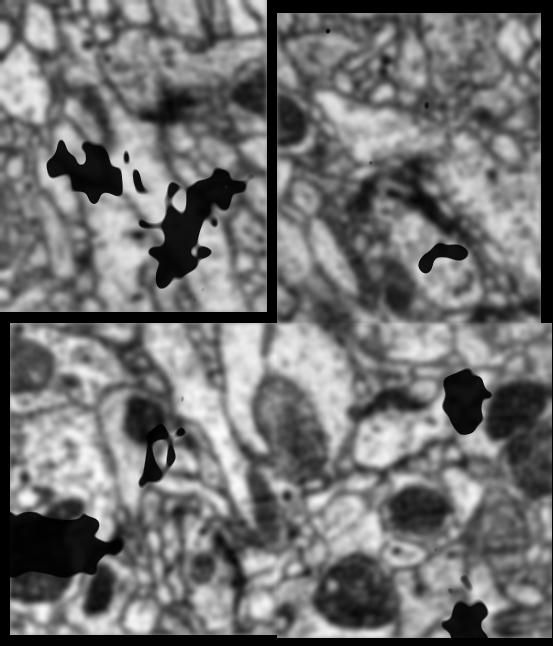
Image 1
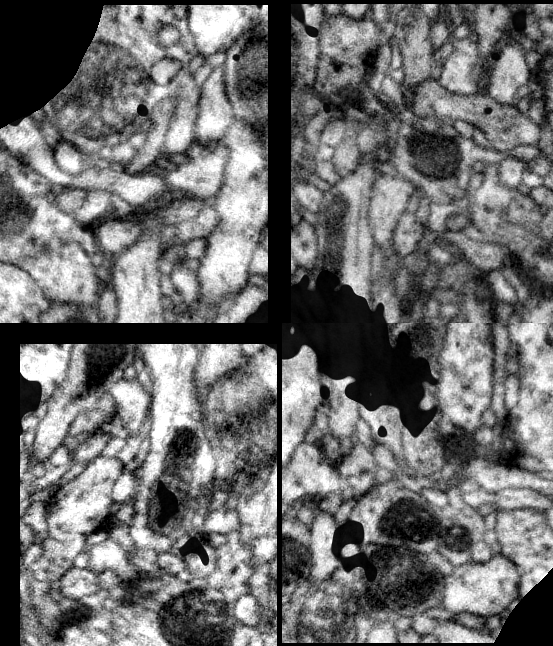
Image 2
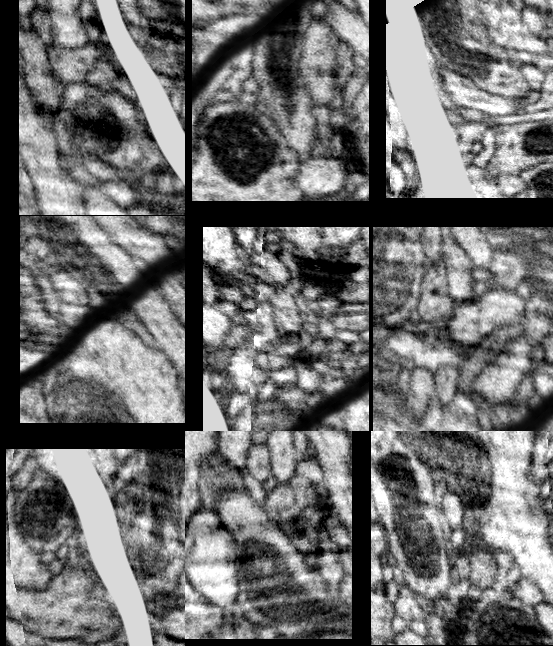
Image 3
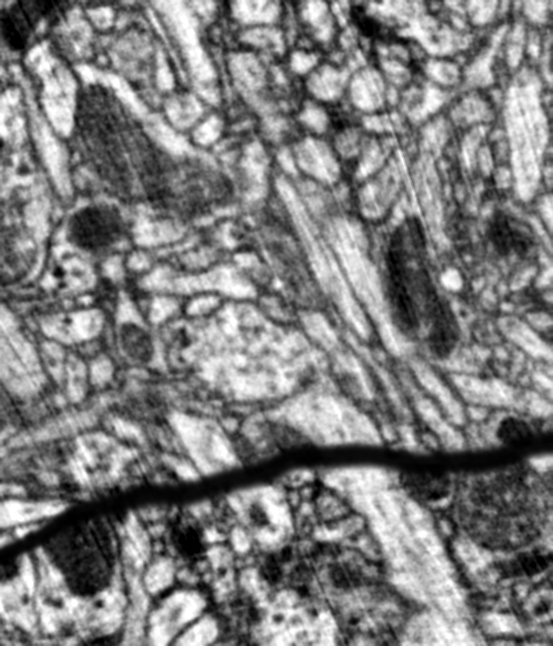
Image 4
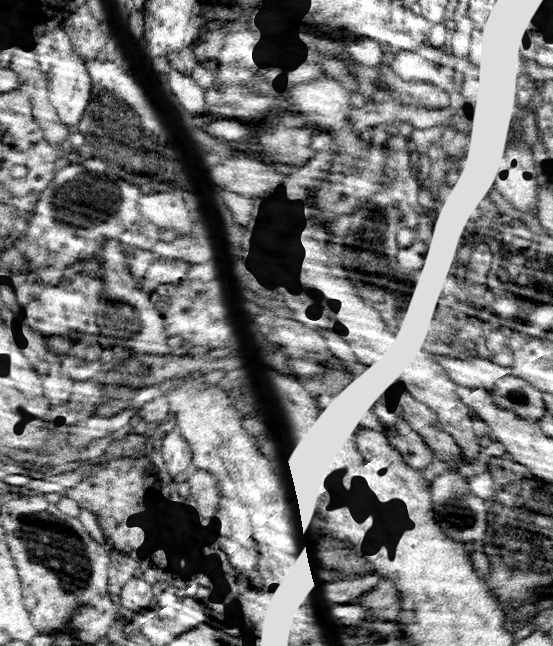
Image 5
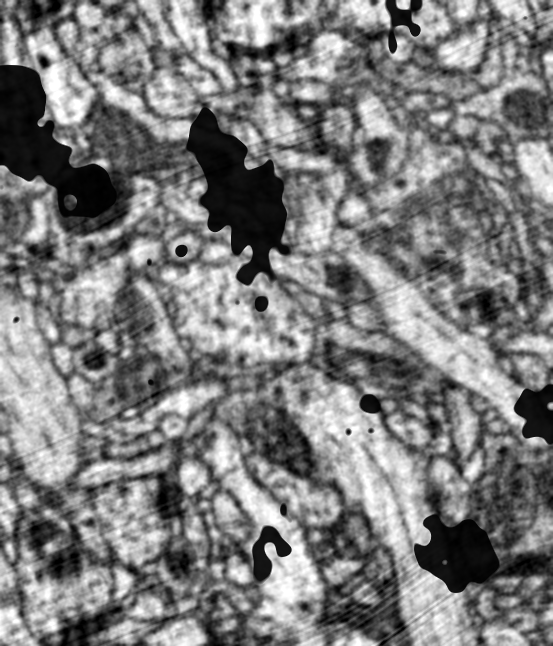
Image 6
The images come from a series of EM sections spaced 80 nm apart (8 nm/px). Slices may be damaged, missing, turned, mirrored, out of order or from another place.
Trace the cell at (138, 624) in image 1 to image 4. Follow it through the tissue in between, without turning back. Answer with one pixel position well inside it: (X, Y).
(160, 577)

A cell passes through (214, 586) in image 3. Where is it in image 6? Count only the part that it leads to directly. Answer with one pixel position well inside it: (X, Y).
(69, 94)

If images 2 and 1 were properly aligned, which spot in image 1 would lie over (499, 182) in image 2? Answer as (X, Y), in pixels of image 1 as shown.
(344, 106)

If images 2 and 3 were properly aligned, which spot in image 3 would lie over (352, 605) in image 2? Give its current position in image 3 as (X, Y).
(154, 505)

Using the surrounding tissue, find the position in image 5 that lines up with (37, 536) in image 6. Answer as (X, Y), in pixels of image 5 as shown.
(31, 526)

